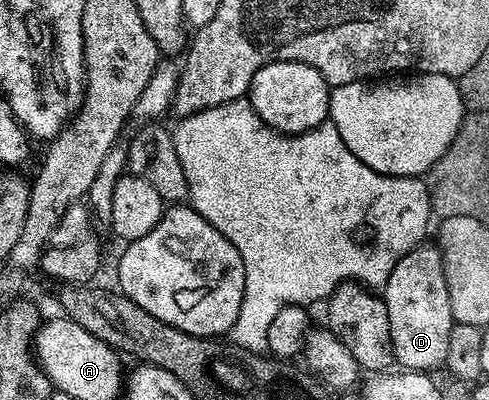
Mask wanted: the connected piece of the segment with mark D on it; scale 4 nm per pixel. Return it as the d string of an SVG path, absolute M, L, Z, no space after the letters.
M422 244L407 252L407 256L403 256L399 264L395 264L387 284L383 287L383 297L387 308L387 320L391 324L391 344L396 365L406 371L422 372L433 372L436 366L444 367L447 340L450 339L454 321L445 288L445 277L441 271L441 256L436 245Z

